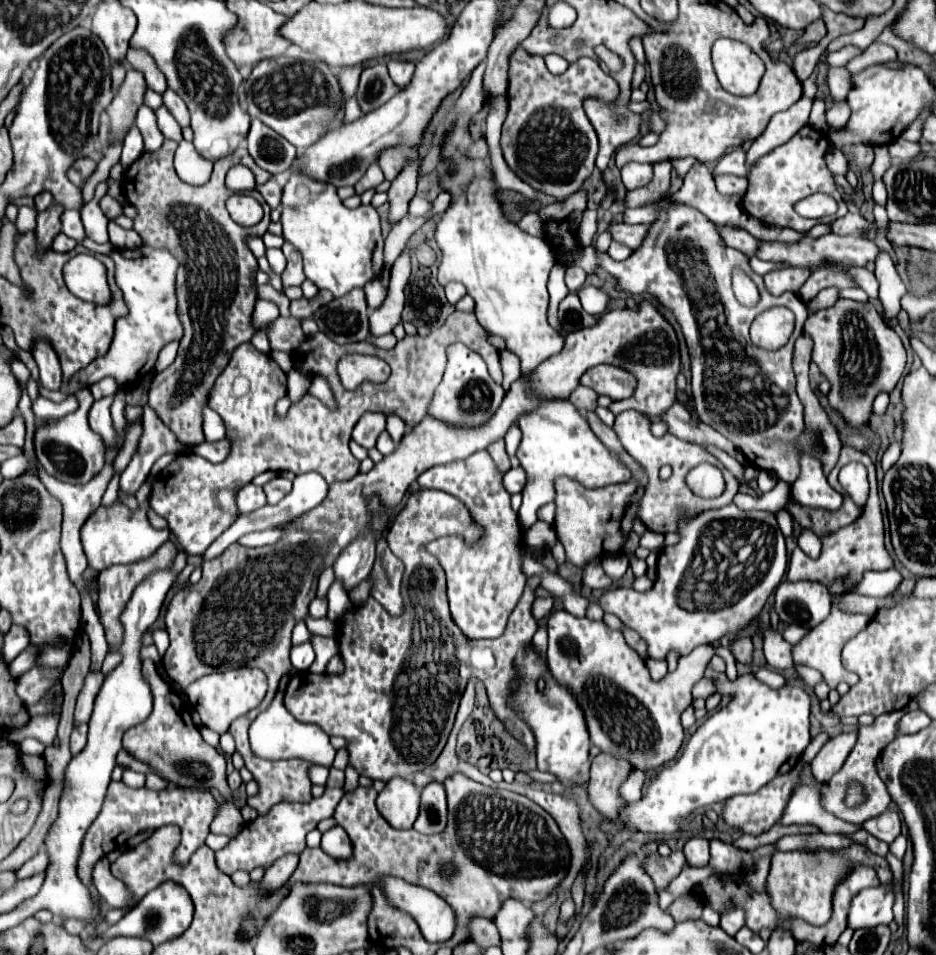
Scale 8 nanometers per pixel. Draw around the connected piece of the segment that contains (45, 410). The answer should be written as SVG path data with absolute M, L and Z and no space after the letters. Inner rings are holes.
M69 394L69 398L67 398L65 402L61 402L61 404L51 402L51 400L47 400L47 398L41 398L41 396L33 402L33 412L35 412L35 416L41 418L41 420L43 420L45 416L63 418L63 416L75 412L77 408L79 408L79 404L77 404L77 398L75 398L73 394Z

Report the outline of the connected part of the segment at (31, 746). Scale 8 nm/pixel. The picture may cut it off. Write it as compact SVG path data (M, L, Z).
M27 738L27 740L23 740L19 746L21 746L21 752L31 754L31 756L43 754L43 750L45 750L45 746L43 746L39 740L35 740L35 738Z

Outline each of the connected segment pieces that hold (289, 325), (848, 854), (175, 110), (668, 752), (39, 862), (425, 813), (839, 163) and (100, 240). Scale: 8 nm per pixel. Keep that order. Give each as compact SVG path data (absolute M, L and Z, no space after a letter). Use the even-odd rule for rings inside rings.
M279 316L271 324L267 324L267 338L269 338L271 352L277 352L277 350L295 352L295 348L299 348L299 344L307 336L303 334L301 322L297 318L293 318L293 316L283 318L283 316Z
M853 844L843 850L793 850L793 852L777 852L771 858L771 870L767 876L767 894L771 896L771 906L775 908L779 920L787 918L803 918L809 924L823 926L831 920L833 912L833 892L839 886L837 882L847 878L845 874L859 866L867 864L877 870L881 884L891 882L893 874L885 858L869 852L867 846Z
M167 90L167 92L163 94L163 104L165 104L167 110L173 114L173 118L179 122L181 128L189 126L189 110L187 110L185 102L177 96L177 92Z
M555 610L551 612L547 624L549 624L549 650L547 650L549 670L559 684L571 688L573 694L579 698L591 734L591 742L599 746L601 752L625 758L633 764L633 768L639 770L653 770L671 762L677 756L685 738L681 714L693 702L691 688L695 682L703 678L705 666L713 658L715 648L713 646L695 648L691 654L679 660L679 668L673 674L667 674L663 680L653 682L643 658L625 642L621 632L609 630L603 622L577 618L573 614L567 614L565 610Z
M41 848L39 854L33 856L31 860L27 860L15 874L17 874L17 880L23 880L23 878L29 878L33 874L45 872L45 868L47 868L47 854L45 854L45 848Z
M431 782L421 790L421 808L415 830L421 834L439 834L447 824L447 800L441 782Z
M831 149L825 156L825 161L829 170L834 174L846 175L848 162L842 152Z
M103 180L97 188L95 188L95 196L93 200L87 202L87 206L81 210L81 218L83 218L83 224L85 224L85 232L87 232L87 238L95 240L97 244L105 244L109 242L109 236L107 236L107 216L101 212L99 208L99 200L107 194L107 180Z

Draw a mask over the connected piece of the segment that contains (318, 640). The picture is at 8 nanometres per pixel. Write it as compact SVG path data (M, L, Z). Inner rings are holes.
M313 636L311 638L311 644L313 644L313 650L317 654L315 662L311 664L311 672L325 672L325 666L327 662L339 654L339 642L335 638L325 638L325 636Z

